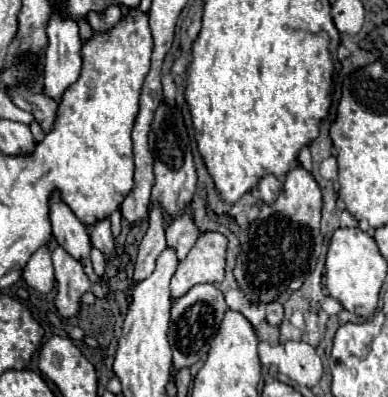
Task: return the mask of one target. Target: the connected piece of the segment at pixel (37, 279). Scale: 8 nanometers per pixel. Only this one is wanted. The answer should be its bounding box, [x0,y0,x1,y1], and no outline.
[23,246,55,294]

